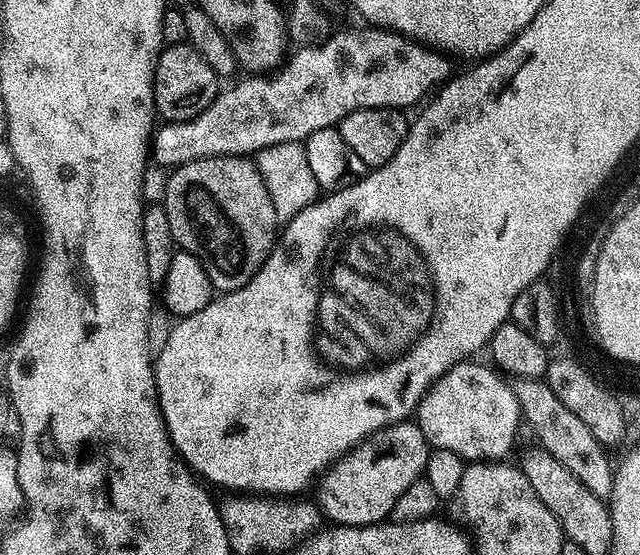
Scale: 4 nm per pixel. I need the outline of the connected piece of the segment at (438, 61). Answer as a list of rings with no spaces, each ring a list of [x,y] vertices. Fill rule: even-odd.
[[[358,25],[362,26],[354,26],[351,30],[335,29],[318,45],[299,45],[295,54],[293,51],[273,72],[242,76],[246,78],[227,90],[225,87],[195,118],[159,125],[152,135],[153,165],[155,162],[158,166],[177,168],[201,158],[219,158],[225,154],[254,156],[259,150],[276,144],[302,144],[308,136],[312,136],[312,132],[320,132],[320,128],[329,126],[337,127],[344,116],[364,108],[417,107],[451,77],[450,62],[441,49],[381,26]]]

